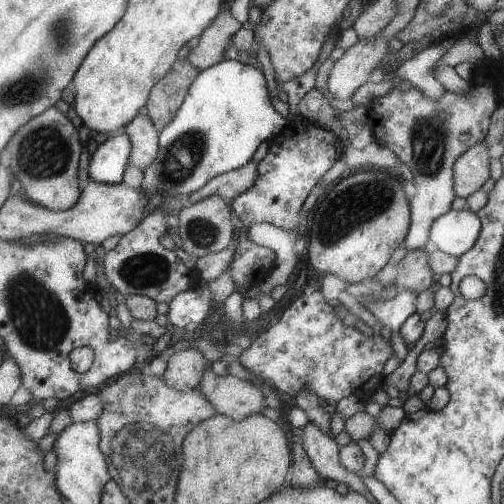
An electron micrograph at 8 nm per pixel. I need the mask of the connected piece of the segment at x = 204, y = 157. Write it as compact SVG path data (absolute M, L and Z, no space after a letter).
M236 60L219 61L196 74L183 104L177 110L176 118L159 131L156 158L151 162L151 166L142 171L143 179L139 190L148 200L159 193L161 196L159 209L163 209L166 198L184 200L211 178L247 164L255 148L263 140L275 138L282 132L283 126L285 120L271 106L263 74L255 66L247 66Z

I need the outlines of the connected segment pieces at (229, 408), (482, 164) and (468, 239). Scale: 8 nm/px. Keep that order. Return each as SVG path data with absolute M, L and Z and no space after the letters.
M210 366L205 368L197 390L208 398L217 413L235 421L243 420L255 412L260 413L264 407L263 394L249 380L230 374L217 376Z
M477 142L457 157L453 163L455 196L467 198L489 178L489 152L484 142Z
M469 209L449 210L431 224L428 240L431 249L458 258L473 246L480 231L480 220Z

